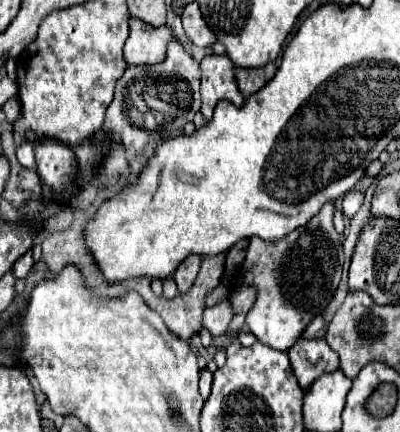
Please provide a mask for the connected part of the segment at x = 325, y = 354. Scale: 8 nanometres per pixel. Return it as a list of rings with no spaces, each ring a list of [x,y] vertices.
[[[323,338],[297,340],[295,346],[287,350],[287,354],[291,360],[291,368],[295,372],[295,378],[303,390],[321,374],[333,372],[339,368],[337,352],[333,352]]]

